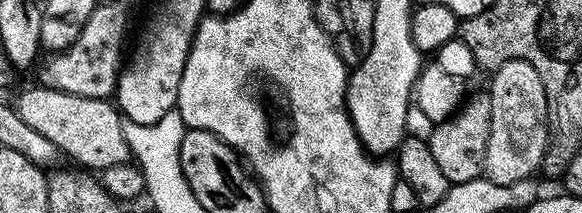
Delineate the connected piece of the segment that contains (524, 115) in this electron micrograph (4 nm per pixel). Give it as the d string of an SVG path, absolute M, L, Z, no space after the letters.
M511 59L498 70L491 72L492 87L487 88L490 97L490 137L486 145L483 178L497 185L514 185L523 178L533 178L541 170L544 150L548 148L548 98L538 77L538 69L521 59Z

